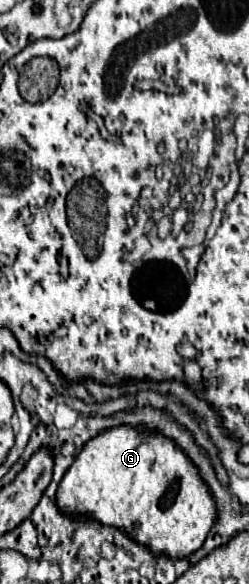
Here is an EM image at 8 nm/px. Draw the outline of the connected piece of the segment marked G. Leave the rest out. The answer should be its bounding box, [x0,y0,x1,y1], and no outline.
[57,427,215,561]

